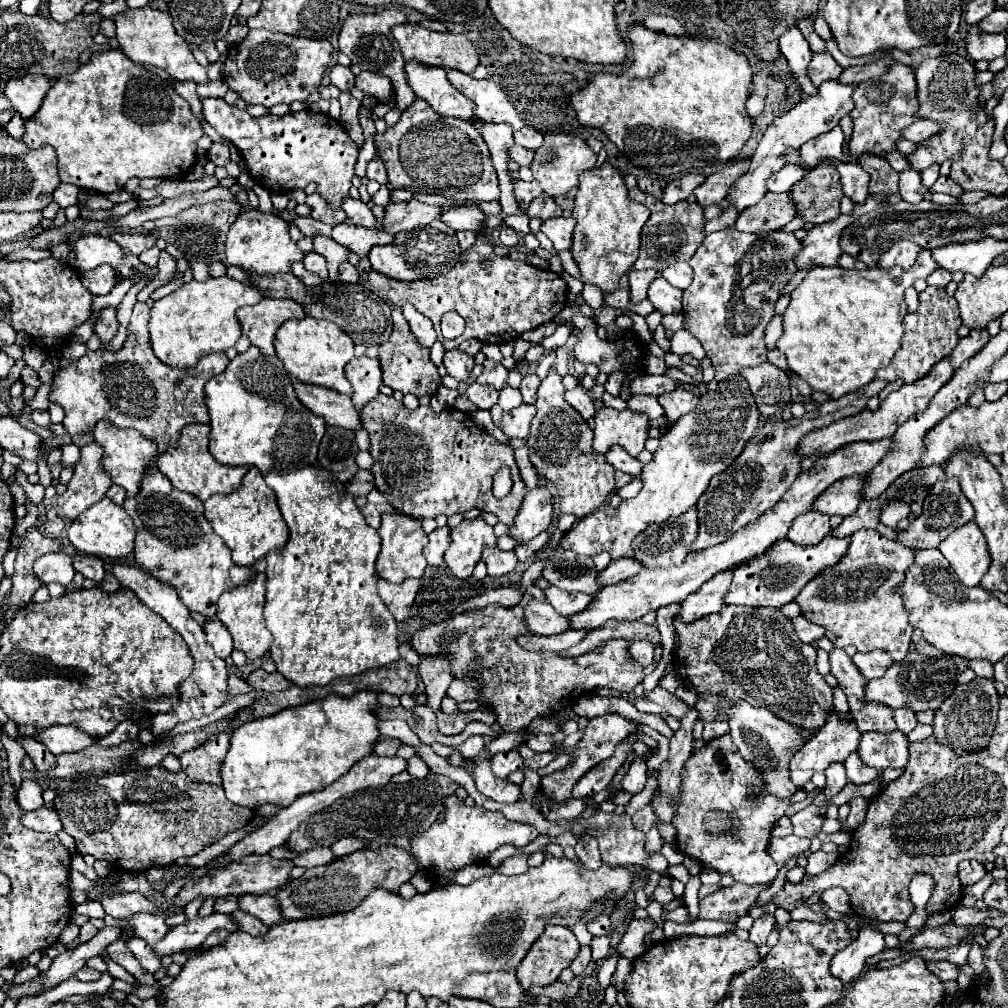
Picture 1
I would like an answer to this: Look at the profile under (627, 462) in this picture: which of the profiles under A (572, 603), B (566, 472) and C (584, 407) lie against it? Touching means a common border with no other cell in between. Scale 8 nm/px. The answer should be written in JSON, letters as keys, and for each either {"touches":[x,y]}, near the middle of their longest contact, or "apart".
{"A":"apart","B":{"touches":[609,463]},"C":"apart"}

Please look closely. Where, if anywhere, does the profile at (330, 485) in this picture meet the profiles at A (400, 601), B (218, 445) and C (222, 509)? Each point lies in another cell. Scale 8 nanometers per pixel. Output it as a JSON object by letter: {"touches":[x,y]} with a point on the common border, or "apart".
{"A":{"touches":[385,603]},"B":{"touches":[292,471]},"C":{"touches":[281,515]}}

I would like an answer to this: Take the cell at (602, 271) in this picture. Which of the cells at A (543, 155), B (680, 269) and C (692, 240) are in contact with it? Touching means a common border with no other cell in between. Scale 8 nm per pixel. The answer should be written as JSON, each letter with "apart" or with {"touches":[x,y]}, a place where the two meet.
{"A":{"touches":[582,173]},"B":"apart","C":{"touches":[643,224]}}

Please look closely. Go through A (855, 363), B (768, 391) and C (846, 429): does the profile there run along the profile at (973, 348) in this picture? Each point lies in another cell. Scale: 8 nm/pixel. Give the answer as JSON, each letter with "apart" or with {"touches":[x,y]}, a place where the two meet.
{"A":"apart","B":"apart","C":{"touches":[950,364]}}

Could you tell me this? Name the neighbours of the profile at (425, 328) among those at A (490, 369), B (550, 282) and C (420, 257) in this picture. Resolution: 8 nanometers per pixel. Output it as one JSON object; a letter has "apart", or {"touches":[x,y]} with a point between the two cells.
{"A":"apart","B":{"touches":[420,312]},"C":"apart"}

